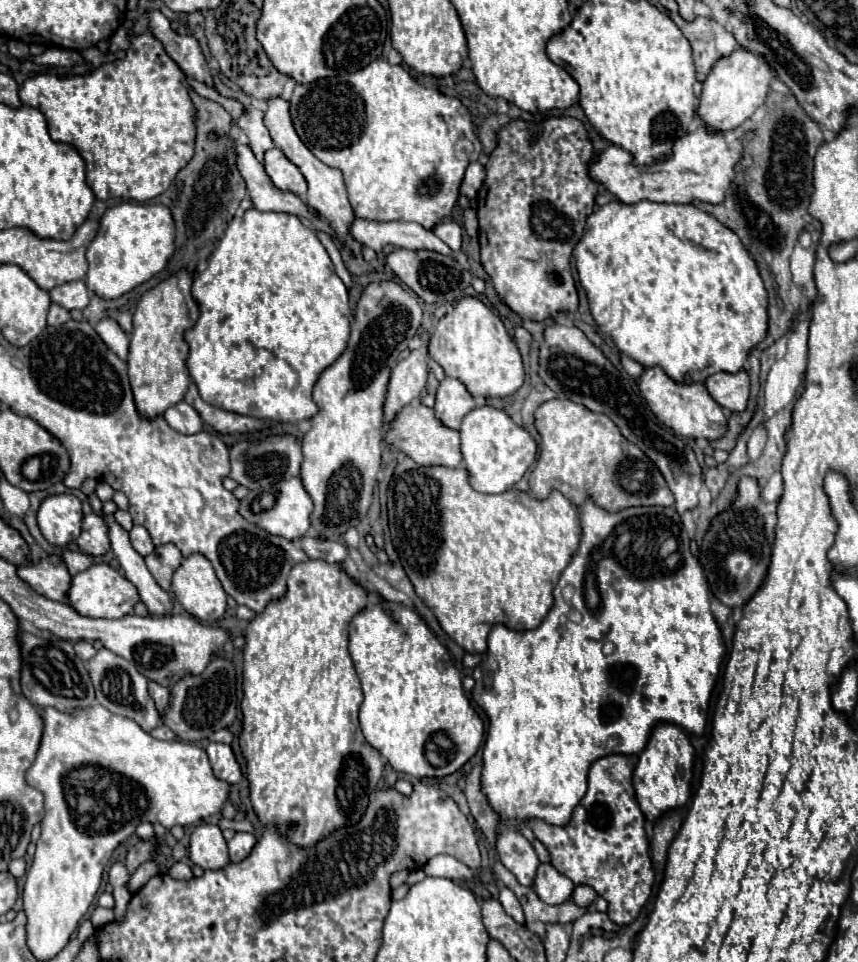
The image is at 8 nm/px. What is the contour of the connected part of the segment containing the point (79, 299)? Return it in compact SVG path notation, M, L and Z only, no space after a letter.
M68 281L50 291L50 299L66 309L84 309L90 301L88 287L84 281Z

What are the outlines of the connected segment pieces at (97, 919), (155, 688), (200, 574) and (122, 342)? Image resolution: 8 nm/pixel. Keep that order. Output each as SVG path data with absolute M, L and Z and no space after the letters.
M96 907L92 917L90 917L92 925L96 929L102 929L102 925L108 925L110 921L114 921L114 911L112 909L104 909L104 907Z
M148 681L148 693L150 693L150 697L156 701L156 707L158 707L158 711L162 713L162 711L164 711L164 707L168 705L168 697L170 697L170 691L168 691L168 687L164 687L164 685L158 685L156 681Z
M192 553L190 557L182 559L182 565L174 571L174 577L172 577L172 593L176 595L178 603L188 613L192 613L194 617L198 617L200 621L214 623L214 621L222 619L222 615L226 611L226 599L228 599L228 595L222 589L218 577L214 573L214 567L210 565L210 561L206 561L206 557L202 557L202 553Z
M110 317L102 319L96 325L96 333L102 337L102 341L108 345L108 349L114 351L120 359L126 359L128 357L130 337L128 337L128 333L116 321L110 321Z

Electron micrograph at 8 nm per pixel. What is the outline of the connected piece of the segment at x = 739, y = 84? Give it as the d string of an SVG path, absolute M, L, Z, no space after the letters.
M736 49L732 55L718 59L702 83L696 117L702 119L702 125L706 125L706 129L718 129L718 133L736 129L746 119L750 119L760 105L764 105L768 87L774 79L774 71L762 57L756 57L744 49Z

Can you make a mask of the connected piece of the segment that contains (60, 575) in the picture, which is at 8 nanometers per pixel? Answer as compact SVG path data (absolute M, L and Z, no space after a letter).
M50 555L42 561L38 561L36 565L26 565L26 567L18 567L18 575L40 595L60 601L60 603L68 603L68 589L70 589L70 581L72 575L68 573L68 567L64 565L62 557L58 555Z

